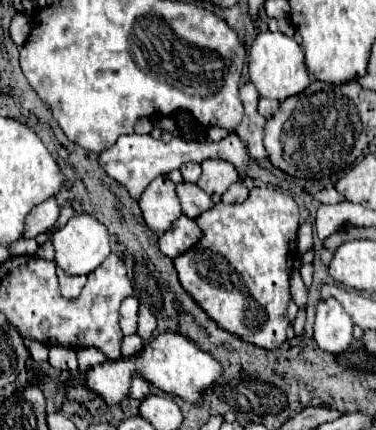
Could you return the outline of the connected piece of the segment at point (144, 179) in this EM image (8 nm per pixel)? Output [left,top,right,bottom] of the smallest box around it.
[98,134,250,200]

